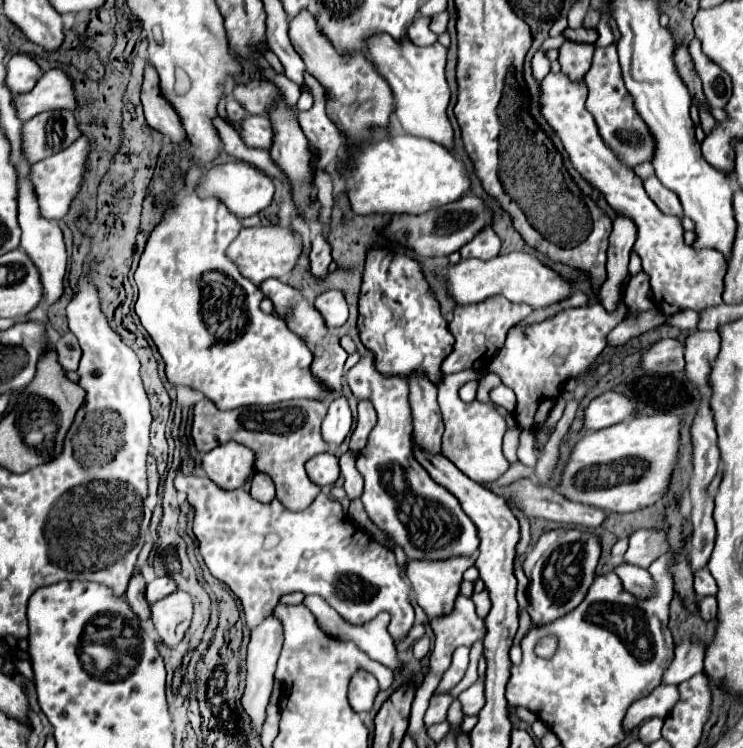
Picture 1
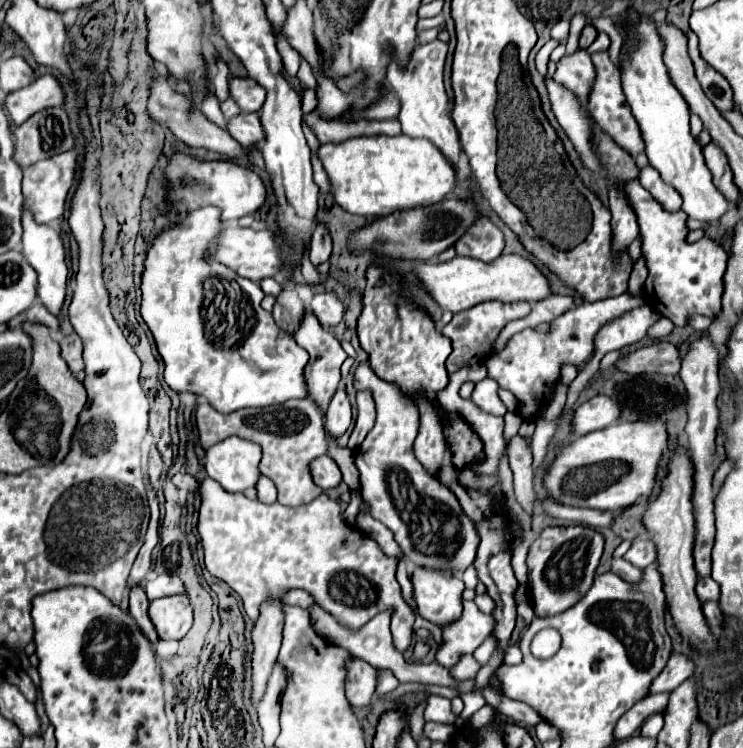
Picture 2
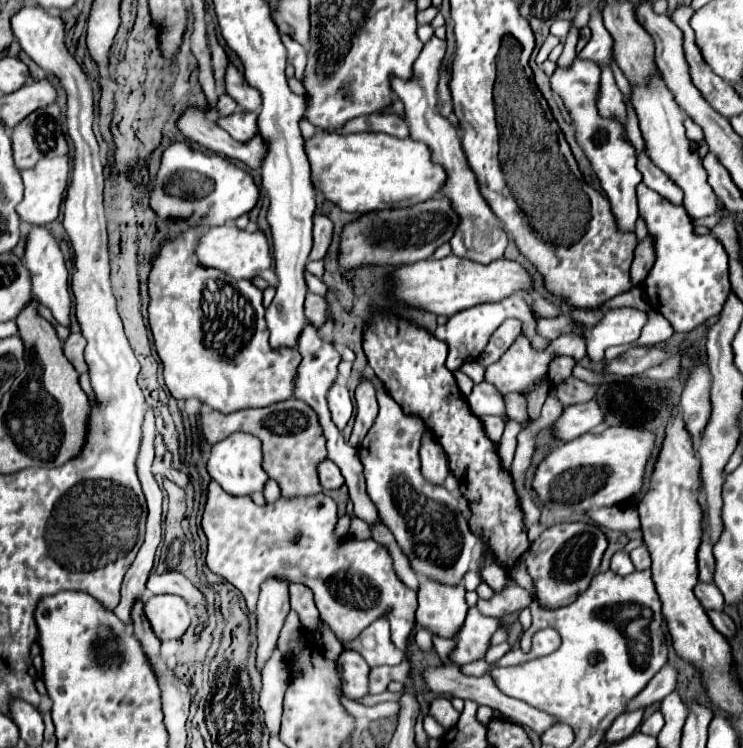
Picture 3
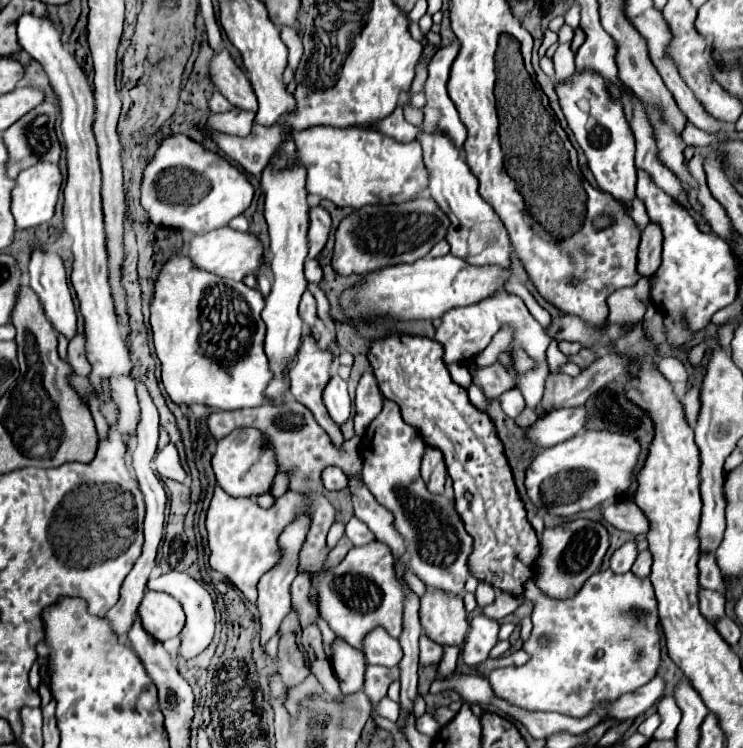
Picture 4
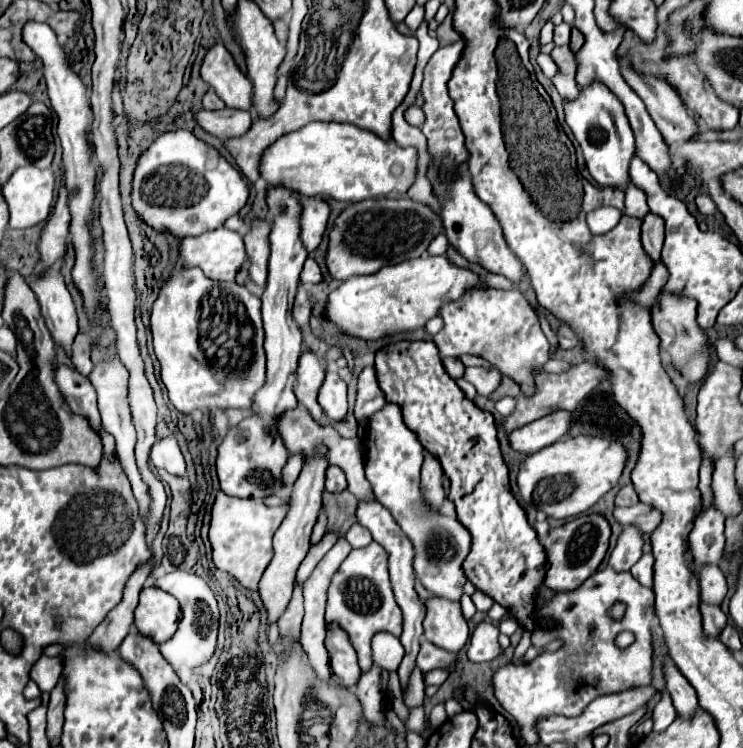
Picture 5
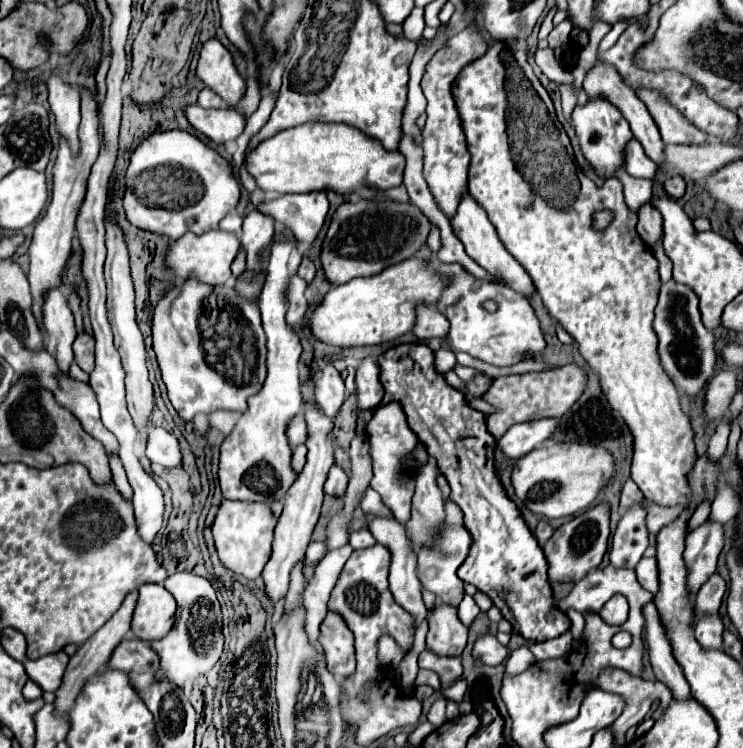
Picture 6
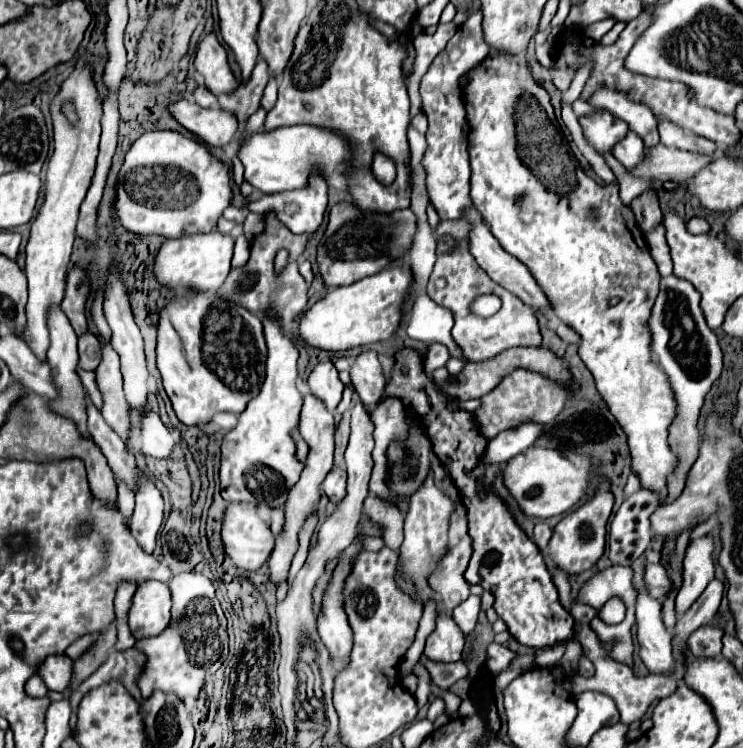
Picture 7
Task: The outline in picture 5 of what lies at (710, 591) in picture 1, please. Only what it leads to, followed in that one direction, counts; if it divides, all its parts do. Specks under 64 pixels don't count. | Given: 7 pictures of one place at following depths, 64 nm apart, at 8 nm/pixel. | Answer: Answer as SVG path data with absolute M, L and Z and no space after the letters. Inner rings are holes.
M700 604L700 614L702 614L702 630L704 630L704 636L718 638L720 636L720 630L726 626L726 616L720 610L720 606Z

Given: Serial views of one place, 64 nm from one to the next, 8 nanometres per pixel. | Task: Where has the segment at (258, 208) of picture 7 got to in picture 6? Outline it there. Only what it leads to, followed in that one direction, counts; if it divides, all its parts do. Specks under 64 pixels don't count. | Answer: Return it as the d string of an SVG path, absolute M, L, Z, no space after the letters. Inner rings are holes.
M308 192L308 194L284 194L280 198L264 200L256 206L260 212L272 216L278 224L286 226L302 246L310 246L320 228L324 226L328 214L326 192Z

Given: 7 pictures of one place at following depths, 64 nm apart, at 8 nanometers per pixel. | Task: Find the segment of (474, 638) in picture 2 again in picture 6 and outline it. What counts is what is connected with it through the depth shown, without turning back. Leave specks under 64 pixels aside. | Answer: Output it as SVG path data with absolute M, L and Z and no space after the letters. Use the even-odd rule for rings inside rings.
M484 634L476 640L474 644L474 658L482 660L486 666L498 666L502 664L506 658L508 658L508 648L502 646L496 636L490 636L490 634Z

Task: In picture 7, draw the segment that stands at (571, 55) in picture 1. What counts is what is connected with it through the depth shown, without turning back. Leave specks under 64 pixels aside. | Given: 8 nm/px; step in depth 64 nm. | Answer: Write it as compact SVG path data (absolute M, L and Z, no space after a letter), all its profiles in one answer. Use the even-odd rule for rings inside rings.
M608 110L596 116L580 118L580 124L584 128L584 136L598 152L604 152L604 150L610 152L610 148L618 140L622 140L628 132L628 124L624 124L622 120L616 120L614 116L608 116Z

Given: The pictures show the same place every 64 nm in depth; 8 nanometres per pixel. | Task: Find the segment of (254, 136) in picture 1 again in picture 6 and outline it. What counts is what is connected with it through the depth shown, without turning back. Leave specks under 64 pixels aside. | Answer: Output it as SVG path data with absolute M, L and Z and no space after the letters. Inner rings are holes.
M198 104L184 106L184 116L188 124L204 134L214 144L224 144L228 140L236 140L246 124L242 112L234 108L218 108L218 110L204 110Z

